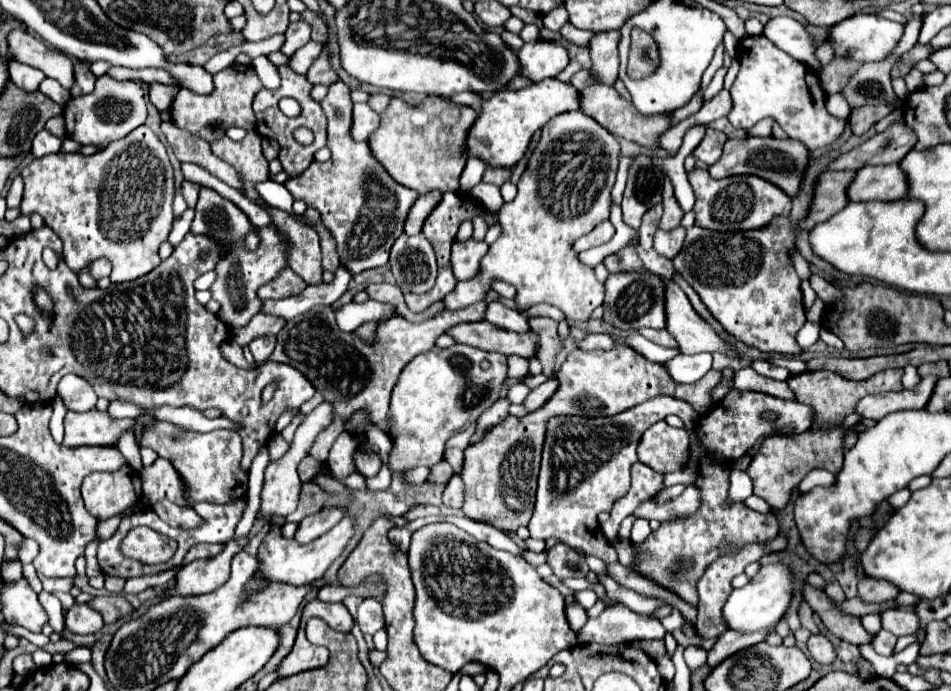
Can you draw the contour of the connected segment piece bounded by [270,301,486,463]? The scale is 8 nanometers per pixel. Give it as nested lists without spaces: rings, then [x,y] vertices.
[[[478,301],[470,307],[464,307],[462,311],[442,311],[436,317],[422,321],[422,323],[410,323],[400,315],[390,317],[388,321],[378,323],[378,329],[374,331],[374,339],[366,343],[364,339],[358,339],[356,333],[346,333],[336,323],[334,307],[314,307],[314,311],[308,311],[306,315],[298,315],[296,319],[290,319],[282,331],[276,335],[276,349],[272,353],[272,361],[288,363],[296,369],[300,369],[316,387],[318,393],[324,395],[324,401],[334,405],[334,421],[328,429],[324,429],[318,439],[314,441],[310,455],[324,463],[328,457],[328,449],[334,443],[334,439],[344,431],[344,421],[358,409],[370,411],[370,419],[374,423],[380,423],[388,417],[388,403],[394,383],[398,381],[400,371],[420,353],[426,353],[434,347],[434,341],[452,325],[464,323],[464,321],[482,321],[484,319],[486,303]]]

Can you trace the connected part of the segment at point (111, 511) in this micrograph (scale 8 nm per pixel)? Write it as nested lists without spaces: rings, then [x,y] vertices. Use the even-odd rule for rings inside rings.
[[[126,465],[114,473],[88,475],[81,485],[81,495],[94,517],[114,517],[142,499],[138,471]]]

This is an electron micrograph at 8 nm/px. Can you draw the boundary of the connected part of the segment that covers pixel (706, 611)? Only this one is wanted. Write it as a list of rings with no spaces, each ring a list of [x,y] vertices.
[[[778,535],[778,537],[776,537],[774,541],[770,541],[768,545],[748,545],[748,547],[744,547],[738,555],[724,555],[724,557],[716,559],[716,561],[704,571],[704,575],[702,575],[700,581],[698,581],[698,595],[700,595],[700,599],[698,599],[698,619],[696,619],[696,631],[698,631],[704,639],[714,639],[714,637],[718,637],[722,631],[726,631],[726,623],[724,623],[724,619],[722,619],[722,607],[724,607],[724,603],[726,603],[726,599],[728,599],[730,591],[732,591],[730,581],[732,581],[736,575],[744,573],[746,565],[758,561],[758,559],[760,559],[762,555],[766,555],[766,553],[784,551],[784,547],[786,547],[786,537],[784,537],[784,535]]]

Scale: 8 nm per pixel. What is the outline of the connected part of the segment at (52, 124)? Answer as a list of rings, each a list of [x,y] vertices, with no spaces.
[[[62,115],[52,117],[52,119],[46,123],[46,131],[50,131],[52,135],[64,139],[64,137],[66,137],[66,129],[64,129],[64,119],[62,119]]]

